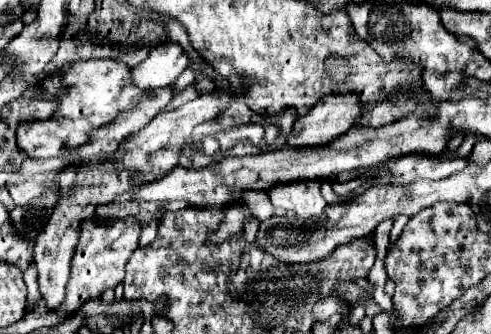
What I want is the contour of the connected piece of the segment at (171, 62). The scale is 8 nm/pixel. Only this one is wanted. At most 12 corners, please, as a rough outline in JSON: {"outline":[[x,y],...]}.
{"outline":[[160,44],[130,68],[140,90],[172,84],[190,64],[180,44]]}

